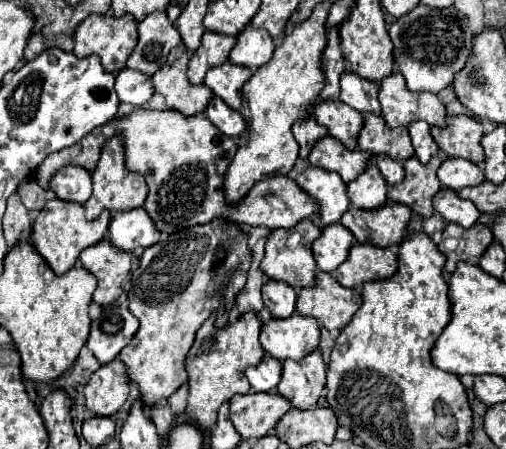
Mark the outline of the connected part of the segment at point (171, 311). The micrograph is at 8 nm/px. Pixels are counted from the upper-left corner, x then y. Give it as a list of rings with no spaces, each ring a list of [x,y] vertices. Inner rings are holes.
[[[213,220],[209,224],[197,224],[189,230],[181,230],[177,234],[167,236],[165,240],[145,248],[137,270],[133,270],[131,276],[131,290],[129,290],[129,312],[137,316],[139,330],[133,336],[133,342],[121,350],[119,358],[127,366],[127,374],[133,382],[139,384],[141,400],[145,404],[157,402],[161,398],[169,398],[185,380],[185,358],[187,352],[195,340],[195,332],[201,328],[201,324],[219,308],[225,306],[225,290],[235,276],[237,268],[247,268],[253,254],[247,246],[249,236],[239,230],[235,224],[229,224],[227,220]],[[217,248],[225,248],[225,258],[215,260]]]

